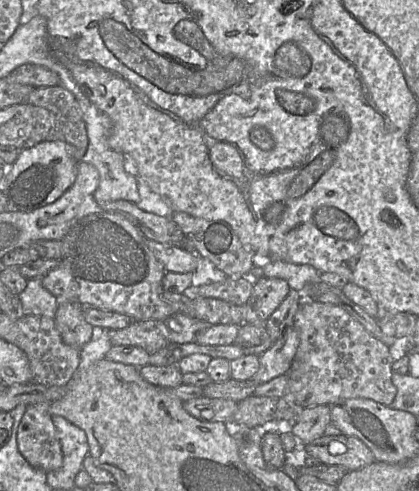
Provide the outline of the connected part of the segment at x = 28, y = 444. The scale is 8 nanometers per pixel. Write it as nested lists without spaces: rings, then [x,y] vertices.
[[[51,403],[28,405],[18,428],[18,449],[34,468],[50,472],[63,464],[63,453],[49,412]]]

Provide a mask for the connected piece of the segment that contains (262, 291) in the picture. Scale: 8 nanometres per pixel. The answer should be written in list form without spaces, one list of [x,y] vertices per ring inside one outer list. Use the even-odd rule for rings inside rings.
[[[261,277],[254,282],[252,294],[246,302],[244,323],[263,324],[291,293],[283,279]]]

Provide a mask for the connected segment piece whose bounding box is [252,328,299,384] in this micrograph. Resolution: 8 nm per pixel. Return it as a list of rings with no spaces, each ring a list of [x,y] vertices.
[[[295,328],[288,329],[267,351],[259,355],[260,366],[252,380],[263,384],[287,375],[299,346],[299,336]]]

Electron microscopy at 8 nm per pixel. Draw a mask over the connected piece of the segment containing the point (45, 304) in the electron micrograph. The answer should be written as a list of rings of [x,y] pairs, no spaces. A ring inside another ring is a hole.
[[[41,278],[27,279],[27,286],[18,296],[25,315],[55,318],[58,299],[42,285]]]

